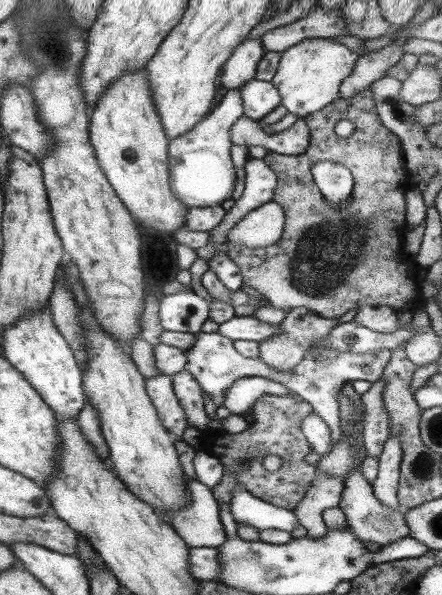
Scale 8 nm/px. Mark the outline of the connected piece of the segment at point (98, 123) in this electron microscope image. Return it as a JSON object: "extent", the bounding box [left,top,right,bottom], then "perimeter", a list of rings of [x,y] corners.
{"extent":[88,66,188,236],"perimeter":[[[145,66],[121,75],[106,88],[100,100],[94,103],[89,113],[88,140],[100,170],[135,223],[138,221],[144,229],[153,231],[156,229],[160,234],[174,236],[174,232],[183,227],[188,207],[180,203],[170,189],[167,163],[168,140],[164,136],[160,117],[154,110],[154,103],[150,100]]]}

